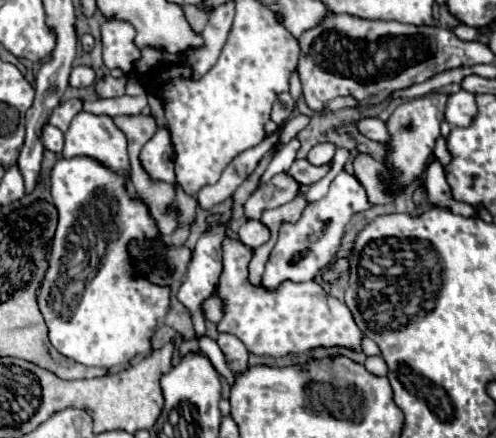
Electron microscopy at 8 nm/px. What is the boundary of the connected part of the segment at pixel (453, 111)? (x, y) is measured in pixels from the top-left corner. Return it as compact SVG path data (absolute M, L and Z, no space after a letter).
M459 89L457 93L451 93L447 97L447 107L445 107L445 119L453 125L453 127L467 127L473 117L477 113L477 103L475 103L475 95Z

